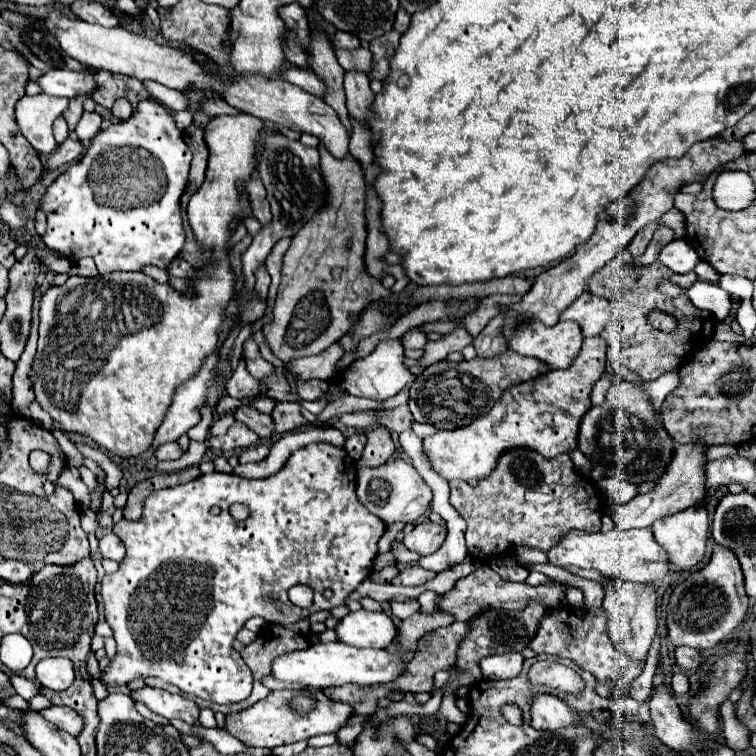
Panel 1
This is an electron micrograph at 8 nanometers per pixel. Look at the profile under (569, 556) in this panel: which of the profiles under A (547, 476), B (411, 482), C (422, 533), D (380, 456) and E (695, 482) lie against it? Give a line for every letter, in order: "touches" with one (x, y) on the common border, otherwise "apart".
A: touches (570, 532)
B: apart
C: apart
D: apart
E: touches (631, 528)

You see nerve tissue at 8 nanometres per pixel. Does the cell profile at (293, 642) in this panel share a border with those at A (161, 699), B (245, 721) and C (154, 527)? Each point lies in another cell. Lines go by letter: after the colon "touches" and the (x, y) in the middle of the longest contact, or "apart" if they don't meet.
A: touches (196, 703)
B: touches (248, 707)
C: touches (243, 699)

